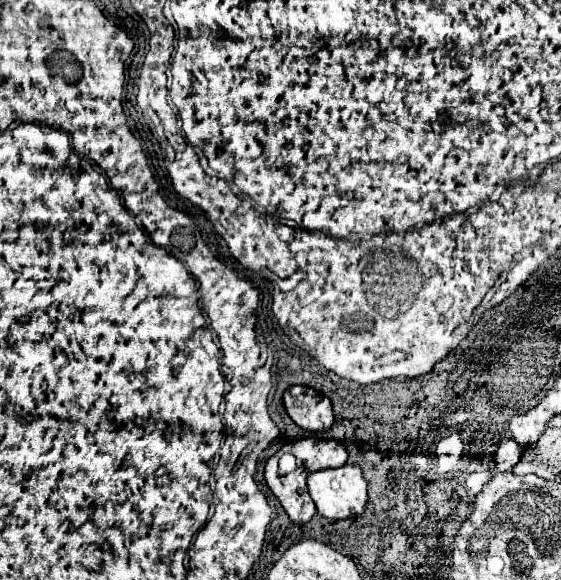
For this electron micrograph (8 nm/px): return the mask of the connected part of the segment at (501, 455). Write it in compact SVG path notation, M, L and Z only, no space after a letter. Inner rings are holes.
M506 438L498 444L496 452L494 452L494 470L492 472L506 472L510 470L518 460L520 460L520 454L522 454L522 448L518 442L514 442L512 438Z

